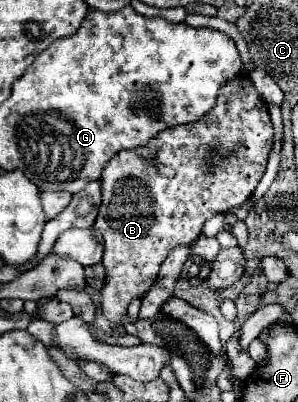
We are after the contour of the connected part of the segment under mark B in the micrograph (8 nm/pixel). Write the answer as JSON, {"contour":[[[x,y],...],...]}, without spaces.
{"contour":[[[238,75],[238,79],[228,81],[218,91],[218,101],[202,121],[194,125],[178,125],[165,129],[138,149],[126,149],[116,153],[102,171],[102,205],[94,229],[104,237],[104,259],[106,283],[102,287],[102,311],[112,321],[112,331],[120,335],[124,331],[120,319],[132,299],[142,297],[150,285],[156,281],[158,269],[168,253],[178,247],[190,247],[202,233],[204,223],[234,207],[244,203],[260,183],[268,155],[274,145],[274,127],[268,115],[268,107],[258,95],[254,83],[248,75]]]}

